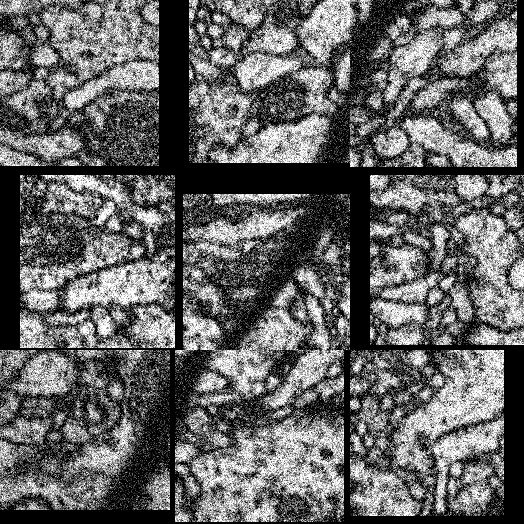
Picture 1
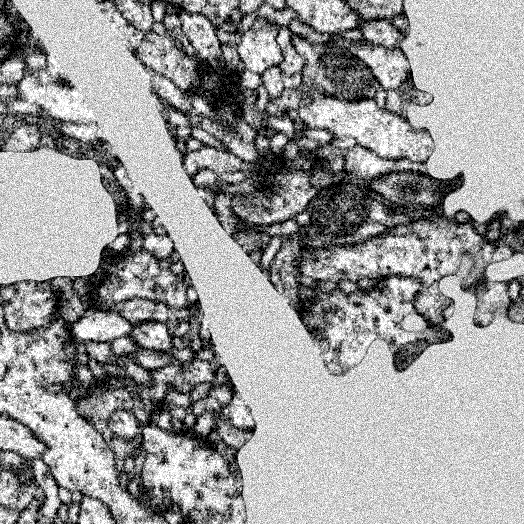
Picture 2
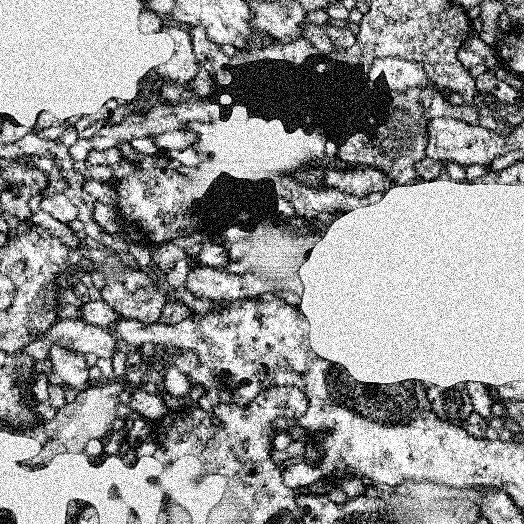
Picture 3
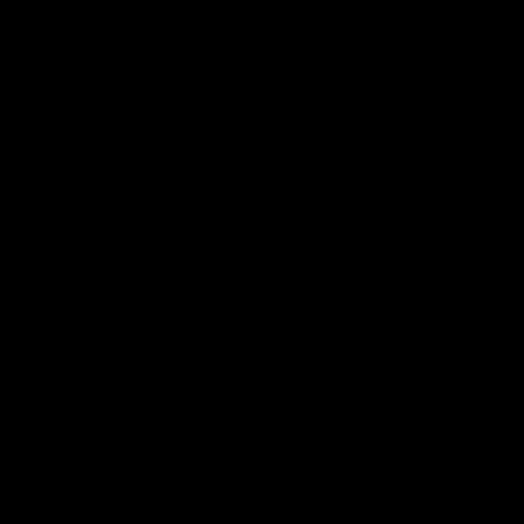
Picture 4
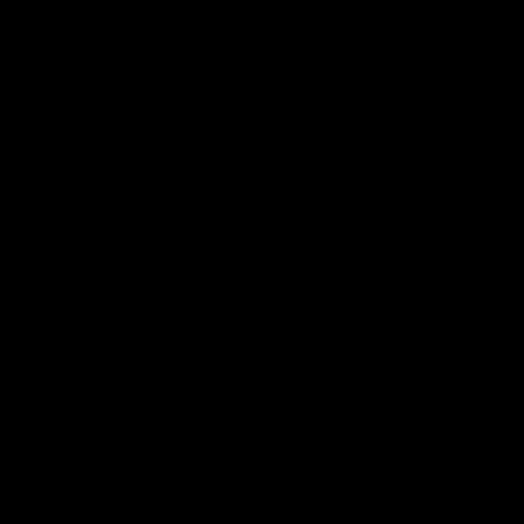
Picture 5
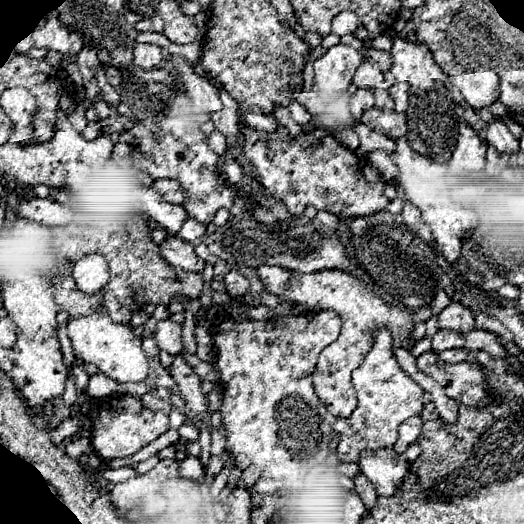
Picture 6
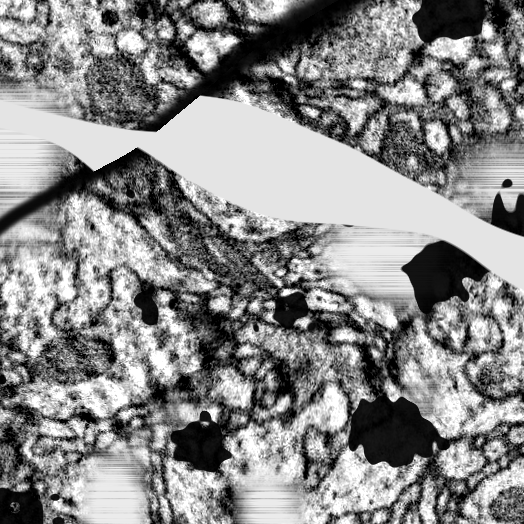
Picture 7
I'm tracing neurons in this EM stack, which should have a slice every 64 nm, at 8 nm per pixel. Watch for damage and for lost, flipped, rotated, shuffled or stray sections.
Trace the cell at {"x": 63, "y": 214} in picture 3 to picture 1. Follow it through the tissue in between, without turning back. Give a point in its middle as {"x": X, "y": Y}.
{"x": 471, "y": 187}

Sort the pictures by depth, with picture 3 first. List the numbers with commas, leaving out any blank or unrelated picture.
3, 1, 2, 7, 6

